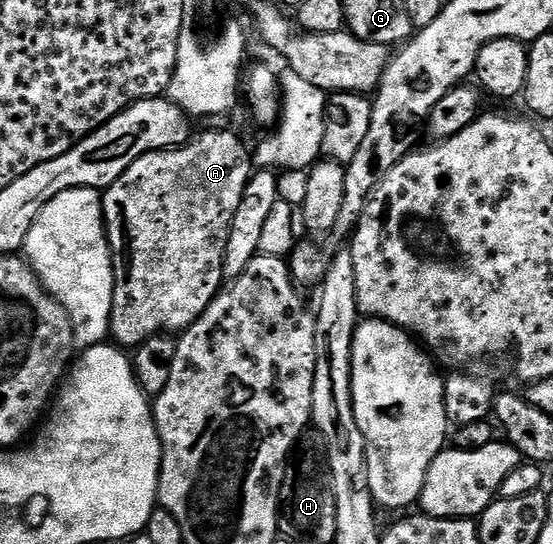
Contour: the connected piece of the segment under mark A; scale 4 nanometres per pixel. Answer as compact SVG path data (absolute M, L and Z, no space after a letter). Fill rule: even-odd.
M205 131L202 135L194 134L184 147L172 149L149 149L138 154L137 160L128 167L111 186L104 188L101 197L101 208L105 214L105 235L109 238L109 251L113 254L113 300L111 301L111 321L109 333L112 342L122 349L136 349L147 340L162 333L180 333L192 325L196 319L211 305L211 301L223 286L223 249L227 249L227 233L231 233L231 221L235 217L235 209L239 209L239 201L243 197L243 189L247 189L247 181L255 170L251 151L237 135L229 131Z

